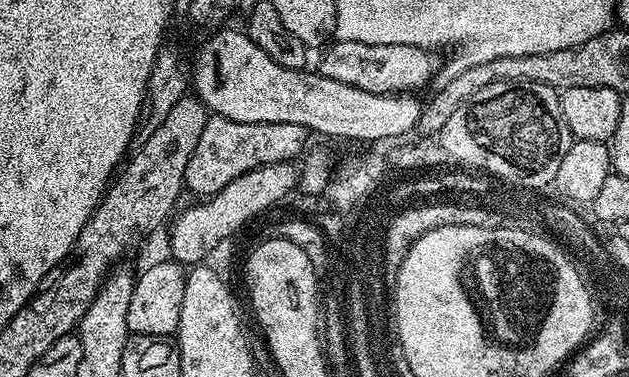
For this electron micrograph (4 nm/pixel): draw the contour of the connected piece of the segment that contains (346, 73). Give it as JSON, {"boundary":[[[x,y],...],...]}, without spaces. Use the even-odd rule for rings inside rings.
{"boundary":[[[340,38],[326,48],[323,60],[317,66],[318,74],[374,95],[415,93],[435,75],[435,59],[423,45],[387,45],[365,41],[345,41]],[[332,46],[332,47],[331,47]],[[331,47],[331,48],[330,48]]]}

